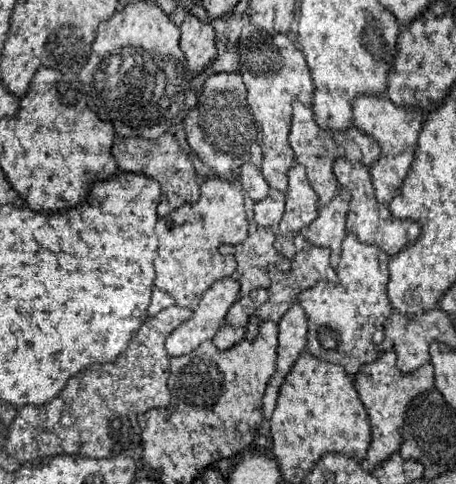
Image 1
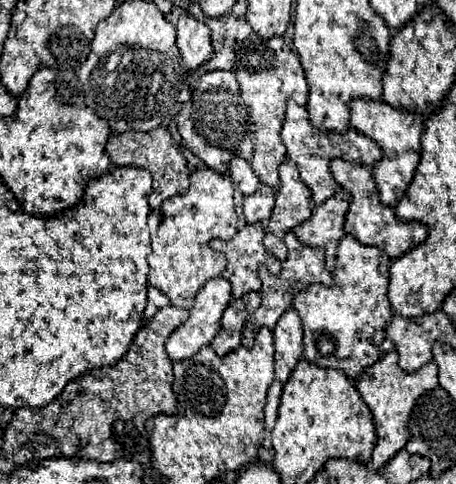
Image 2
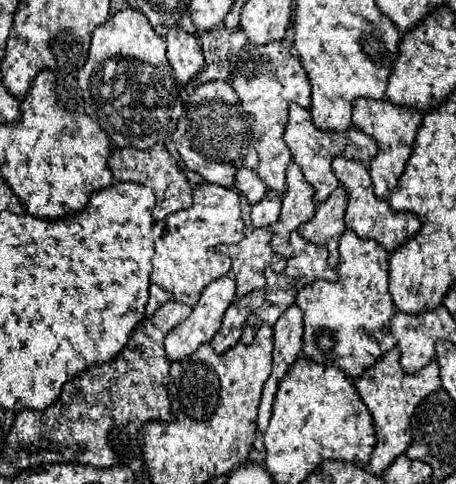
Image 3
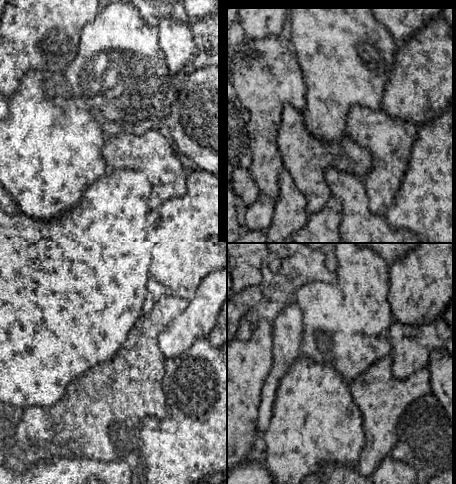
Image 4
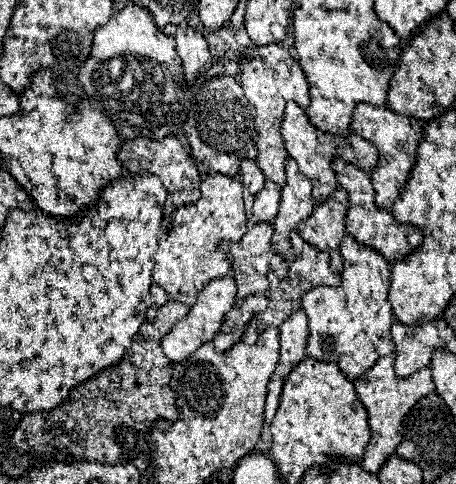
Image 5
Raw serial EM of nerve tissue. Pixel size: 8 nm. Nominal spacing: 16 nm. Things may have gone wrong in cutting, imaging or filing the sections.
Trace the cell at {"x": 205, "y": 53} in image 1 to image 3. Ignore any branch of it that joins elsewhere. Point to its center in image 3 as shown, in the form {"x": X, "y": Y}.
{"x": 185, "y": 52}

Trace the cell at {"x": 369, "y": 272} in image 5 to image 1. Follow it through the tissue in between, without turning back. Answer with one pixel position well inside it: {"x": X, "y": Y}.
{"x": 346, "y": 321}

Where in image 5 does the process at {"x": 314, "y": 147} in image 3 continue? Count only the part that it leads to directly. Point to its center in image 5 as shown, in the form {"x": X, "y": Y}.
{"x": 312, "y": 149}

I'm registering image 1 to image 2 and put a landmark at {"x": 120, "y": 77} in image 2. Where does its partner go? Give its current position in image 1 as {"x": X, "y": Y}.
{"x": 123, "y": 80}

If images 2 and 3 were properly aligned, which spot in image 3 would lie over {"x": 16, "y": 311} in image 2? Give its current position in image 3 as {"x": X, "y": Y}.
{"x": 10, "y": 302}

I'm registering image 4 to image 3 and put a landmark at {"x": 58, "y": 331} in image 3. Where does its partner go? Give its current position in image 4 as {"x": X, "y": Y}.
{"x": 62, "y": 335}

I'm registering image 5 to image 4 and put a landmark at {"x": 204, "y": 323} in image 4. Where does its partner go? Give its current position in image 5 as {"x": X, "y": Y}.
{"x": 206, "y": 328}

